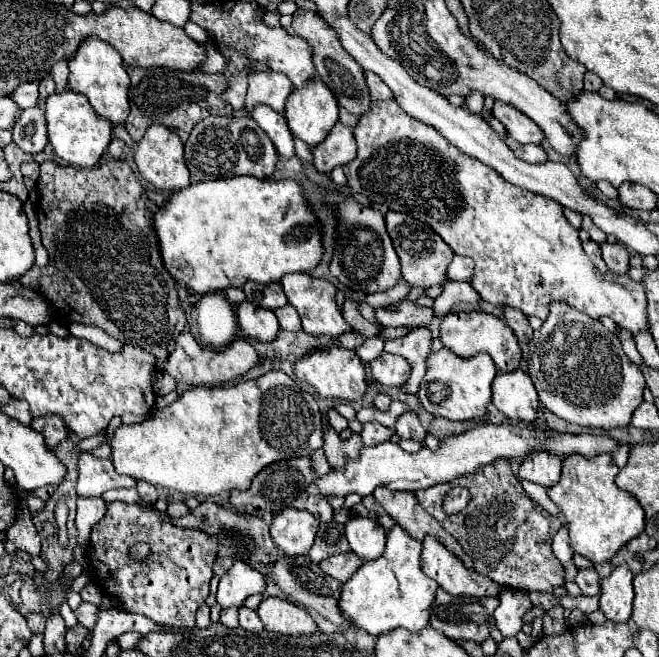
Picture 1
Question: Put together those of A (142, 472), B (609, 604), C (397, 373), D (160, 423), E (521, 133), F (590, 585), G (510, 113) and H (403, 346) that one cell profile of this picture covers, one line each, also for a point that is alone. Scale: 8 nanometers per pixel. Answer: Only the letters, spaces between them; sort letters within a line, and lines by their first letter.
A D
B
C
E G
F
H

